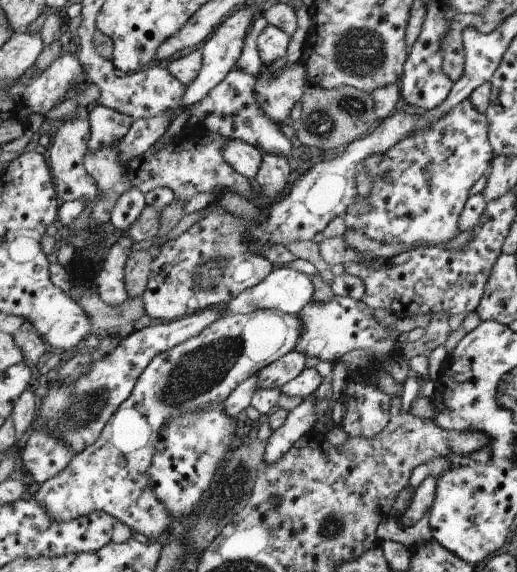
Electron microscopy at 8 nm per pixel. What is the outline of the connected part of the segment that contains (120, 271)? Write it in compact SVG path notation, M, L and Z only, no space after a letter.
M133 236L119 238L108 250L103 268L97 278L97 291L111 306L121 306L123 302L129 300L125 267L134 243Z

